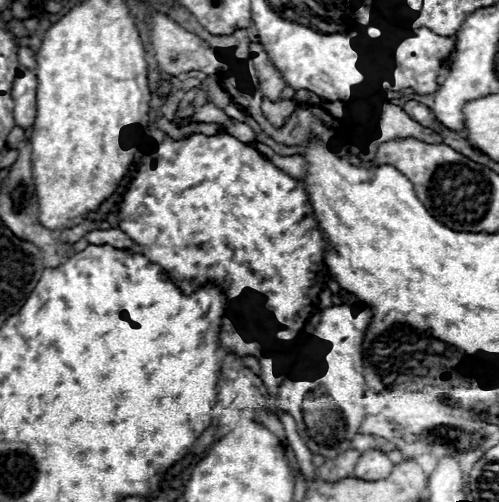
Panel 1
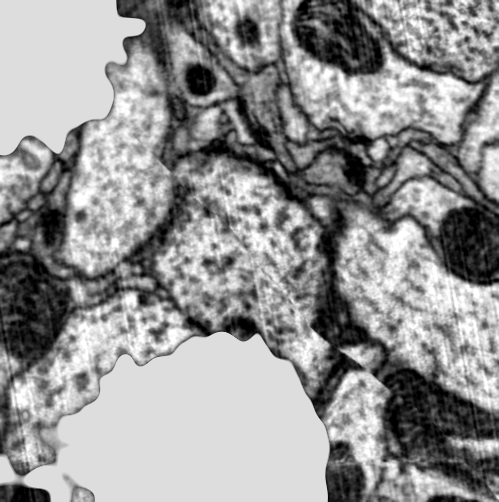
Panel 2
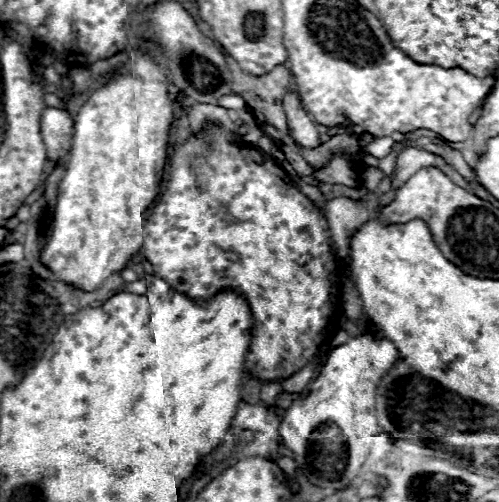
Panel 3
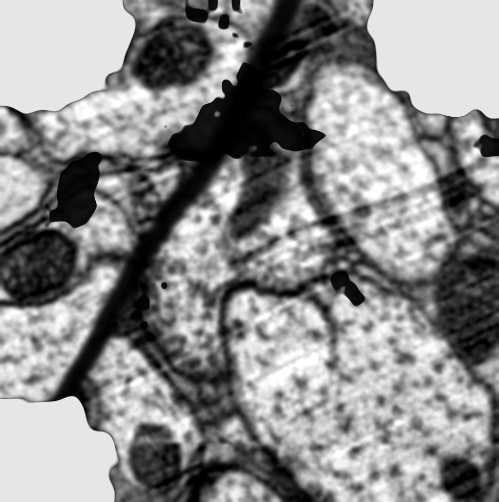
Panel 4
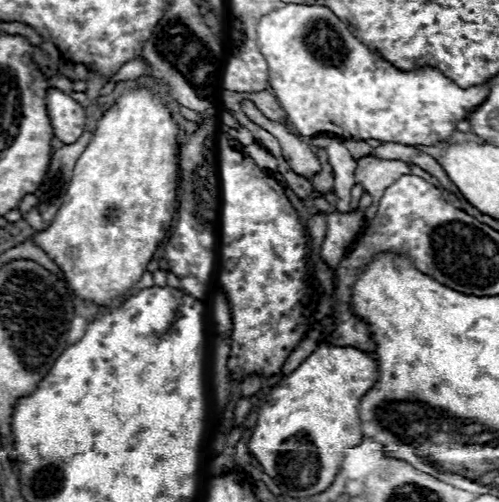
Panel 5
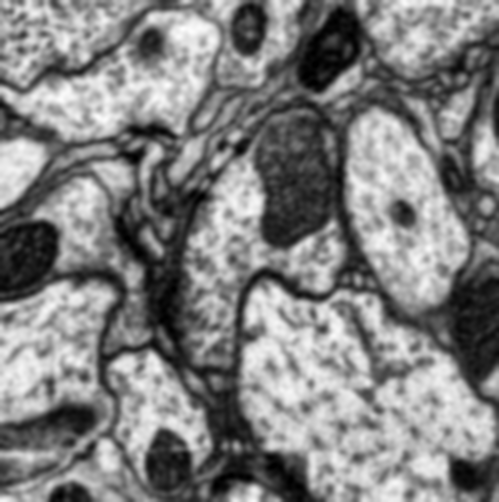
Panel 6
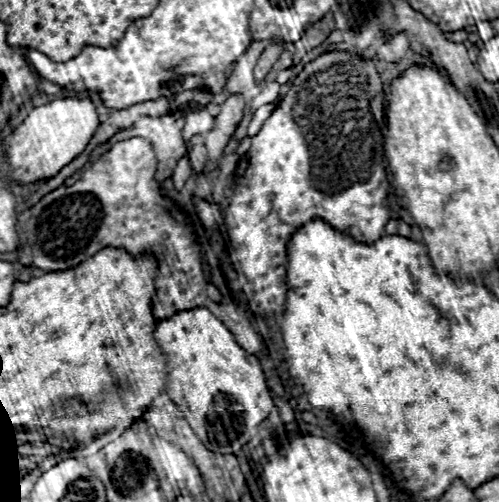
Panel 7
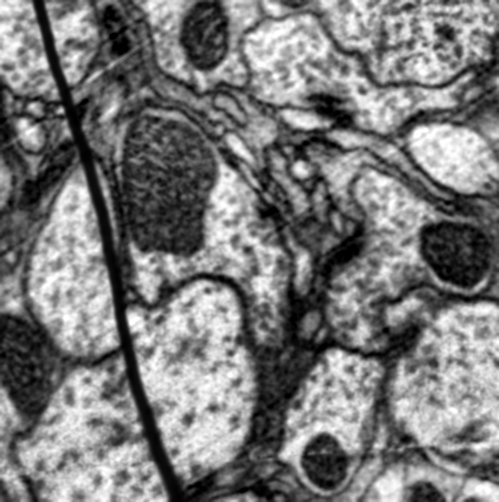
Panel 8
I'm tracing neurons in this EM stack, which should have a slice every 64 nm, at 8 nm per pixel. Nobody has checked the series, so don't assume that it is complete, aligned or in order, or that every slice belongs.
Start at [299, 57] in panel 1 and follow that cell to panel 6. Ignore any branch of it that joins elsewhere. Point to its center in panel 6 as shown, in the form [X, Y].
[157, 77]

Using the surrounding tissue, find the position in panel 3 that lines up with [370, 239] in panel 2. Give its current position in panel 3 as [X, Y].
[378, 236]

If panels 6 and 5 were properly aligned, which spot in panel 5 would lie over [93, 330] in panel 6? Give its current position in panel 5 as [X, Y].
[387, 329]

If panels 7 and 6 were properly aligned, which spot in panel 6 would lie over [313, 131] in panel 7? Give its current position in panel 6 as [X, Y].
[271, 177]

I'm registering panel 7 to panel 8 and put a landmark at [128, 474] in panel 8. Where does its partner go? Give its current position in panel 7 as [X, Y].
[447, 407]

